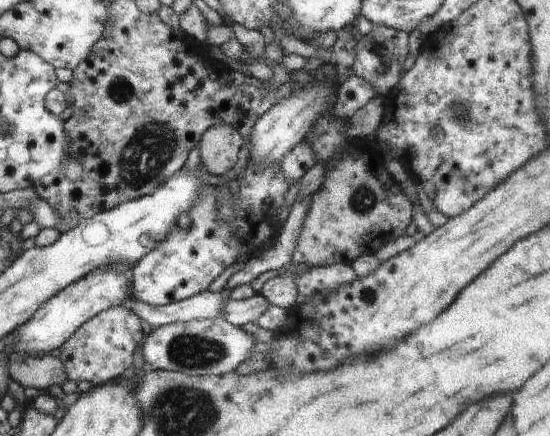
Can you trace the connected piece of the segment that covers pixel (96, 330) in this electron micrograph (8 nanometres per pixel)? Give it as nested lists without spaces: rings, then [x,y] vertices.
[[[123,304],[104,310],[90,318],[60,346],[59,358],[63,363],[69,380],[79,383],[87,380],[91,385],[102,385],[121,374],[133,364],[133,353],[137,346],[143,344],[148,328],[143,321]]]

